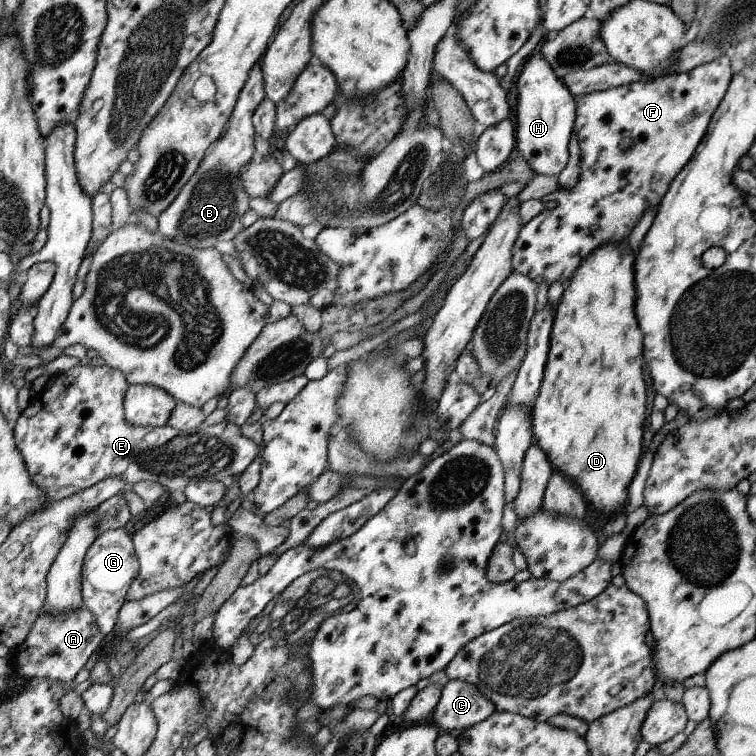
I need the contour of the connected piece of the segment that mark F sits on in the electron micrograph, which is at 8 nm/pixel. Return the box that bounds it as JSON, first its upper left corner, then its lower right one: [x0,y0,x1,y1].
[512,55,732,289]

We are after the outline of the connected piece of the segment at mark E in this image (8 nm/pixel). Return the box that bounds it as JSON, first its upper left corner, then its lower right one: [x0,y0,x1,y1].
[14,364,260,492]

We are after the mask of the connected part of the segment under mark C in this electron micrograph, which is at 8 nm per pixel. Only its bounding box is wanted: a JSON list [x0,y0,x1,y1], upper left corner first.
[432,680,495,732]

